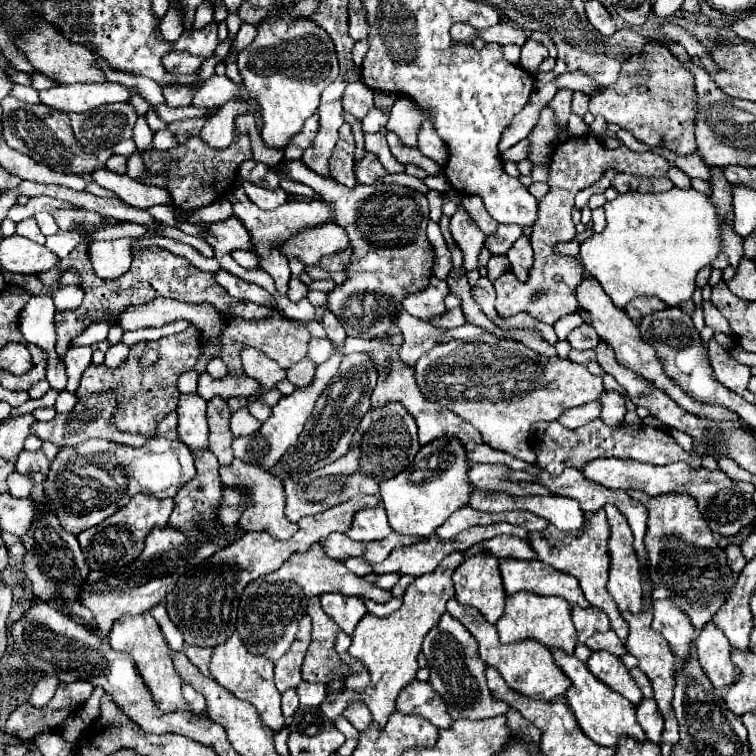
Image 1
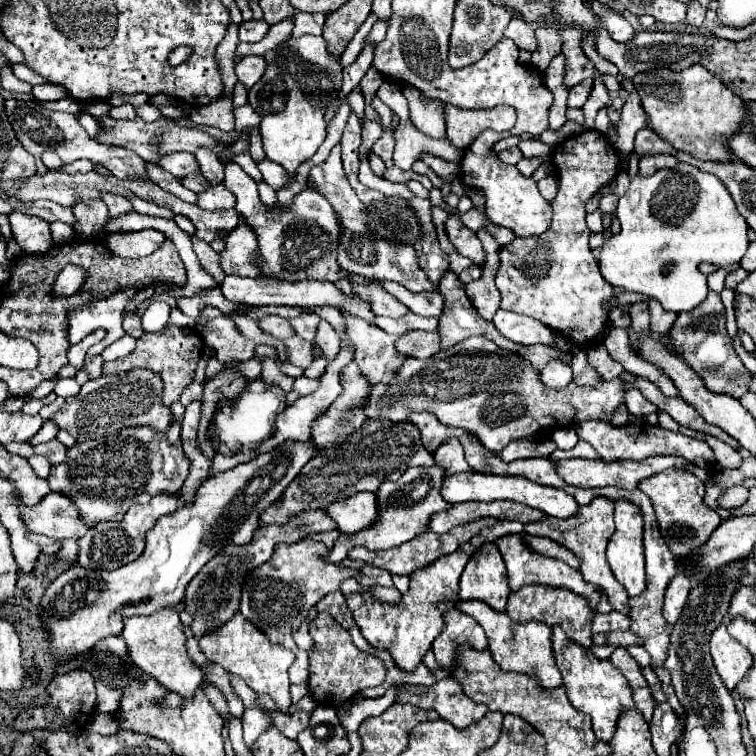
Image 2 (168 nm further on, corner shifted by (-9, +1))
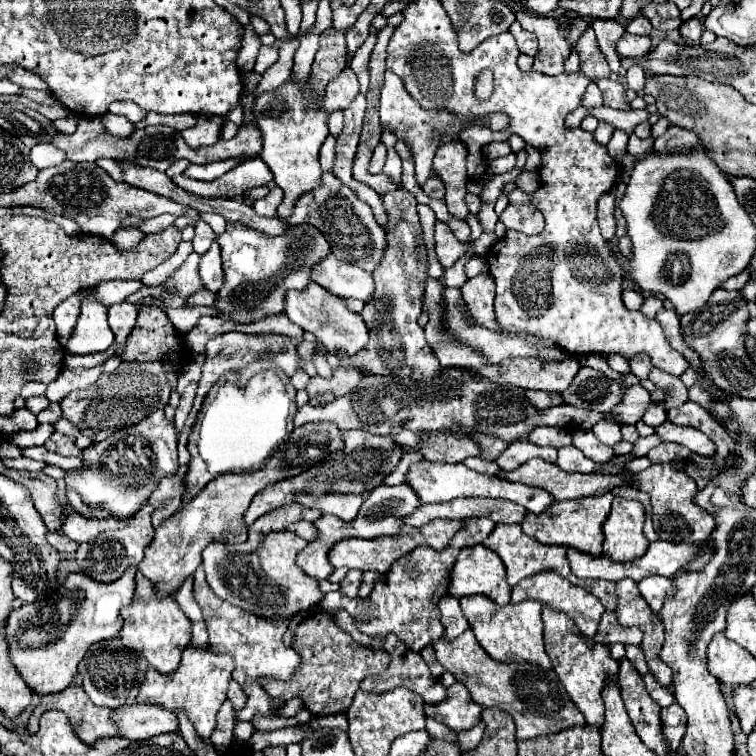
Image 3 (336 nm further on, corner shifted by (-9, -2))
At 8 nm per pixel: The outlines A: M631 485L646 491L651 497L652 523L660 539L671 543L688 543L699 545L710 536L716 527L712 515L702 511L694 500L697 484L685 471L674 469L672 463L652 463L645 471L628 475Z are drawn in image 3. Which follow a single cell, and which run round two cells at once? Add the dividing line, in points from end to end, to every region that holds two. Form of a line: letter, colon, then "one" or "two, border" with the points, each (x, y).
A: one

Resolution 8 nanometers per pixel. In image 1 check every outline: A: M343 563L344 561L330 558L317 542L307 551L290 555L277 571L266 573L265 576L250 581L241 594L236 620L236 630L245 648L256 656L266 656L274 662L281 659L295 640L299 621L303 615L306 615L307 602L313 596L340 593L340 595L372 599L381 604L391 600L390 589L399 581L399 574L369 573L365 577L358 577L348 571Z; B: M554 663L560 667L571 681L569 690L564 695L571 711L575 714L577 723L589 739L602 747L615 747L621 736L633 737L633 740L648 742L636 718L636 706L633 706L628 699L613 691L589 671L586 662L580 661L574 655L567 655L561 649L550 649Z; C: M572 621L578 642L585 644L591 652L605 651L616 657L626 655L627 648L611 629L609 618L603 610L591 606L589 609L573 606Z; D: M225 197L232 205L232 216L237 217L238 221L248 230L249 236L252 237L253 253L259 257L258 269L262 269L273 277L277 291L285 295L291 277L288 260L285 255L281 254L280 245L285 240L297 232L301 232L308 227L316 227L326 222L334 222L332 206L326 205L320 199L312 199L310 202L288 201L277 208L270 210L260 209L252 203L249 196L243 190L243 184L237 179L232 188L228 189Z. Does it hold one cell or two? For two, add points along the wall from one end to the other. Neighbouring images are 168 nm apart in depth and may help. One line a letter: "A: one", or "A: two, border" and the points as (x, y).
A: two, border (362, 578), (385, 590), (390, 590)
B: one
C: two, border (610, 630), (595, 632), (583, 643)
D: one

